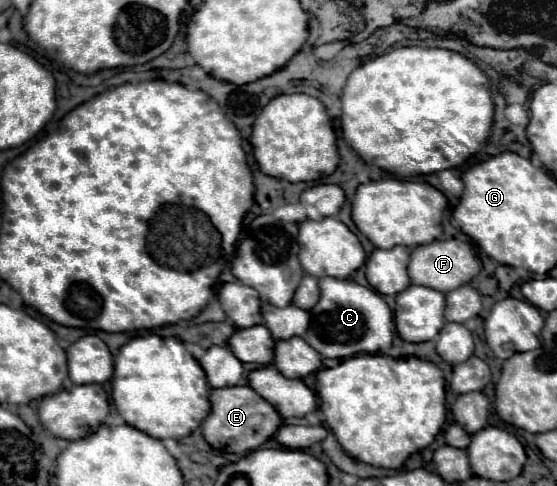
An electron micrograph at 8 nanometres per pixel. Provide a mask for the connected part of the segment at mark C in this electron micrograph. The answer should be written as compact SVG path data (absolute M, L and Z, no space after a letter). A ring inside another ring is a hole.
M322 277L320 301L310 309L312 323L306 341L322 357L352 357L358 353L388 353L392 345L394 317L382 295L348 279Z

